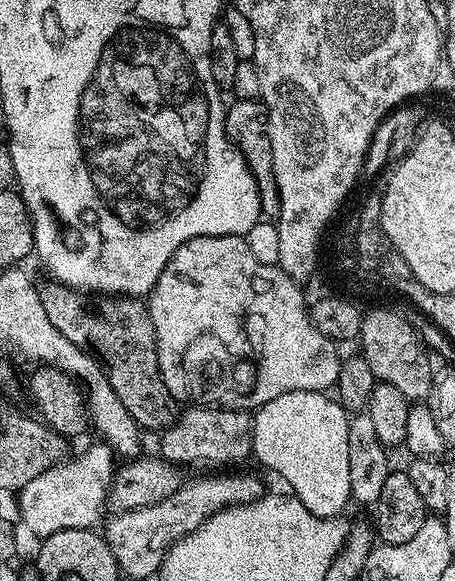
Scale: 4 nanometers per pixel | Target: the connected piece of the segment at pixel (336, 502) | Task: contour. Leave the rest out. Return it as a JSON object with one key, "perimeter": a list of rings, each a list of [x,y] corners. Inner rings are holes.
{"perimeter":[[[289,390],[283,394],[279,394],[272,401],[263,403],[262,407],[258,408],[252,416],[252,431],[251,431],[251,447],[252,456],[256,458],[263,466],[277,473],[287,484],[292,494],[305,505],[307,509],[319,518],[336,518],[343,513],[345,505],[351,501],[351,486],[349,485],[349,443],[348,429],[350,427],[349,413],[344,410],[338,403],[336,398],[329,398],[326,392],[313,390]]]}

